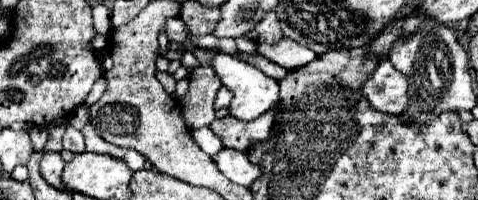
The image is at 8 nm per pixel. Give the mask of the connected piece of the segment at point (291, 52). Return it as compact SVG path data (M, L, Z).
M292 39L278 41L274 45L270 43L256 43L256 51L260 55L264 55L266 59L270 59L272 63L286 67L286 69L298 69L302 65L308 65L312 59L316 59L316 53L312 53L310 49L304 49L302 45L298 45Z

